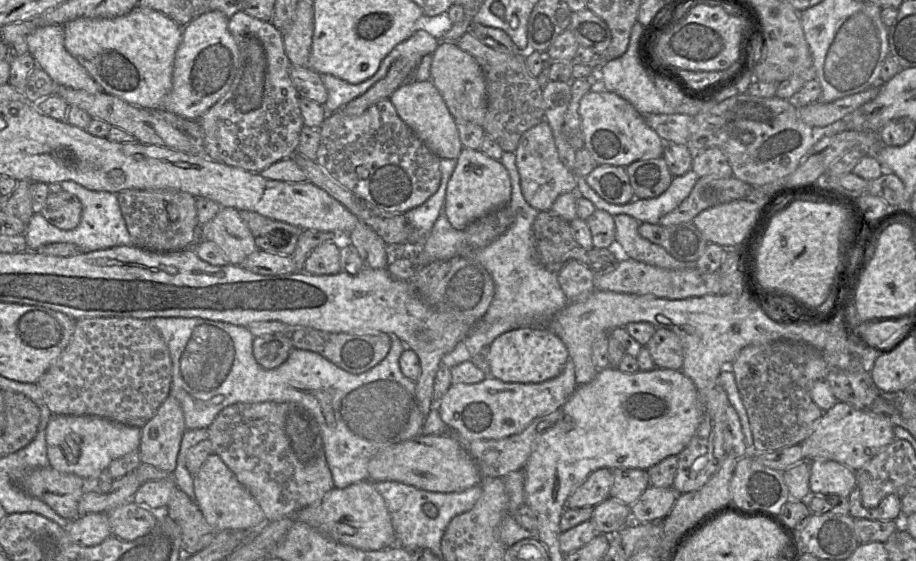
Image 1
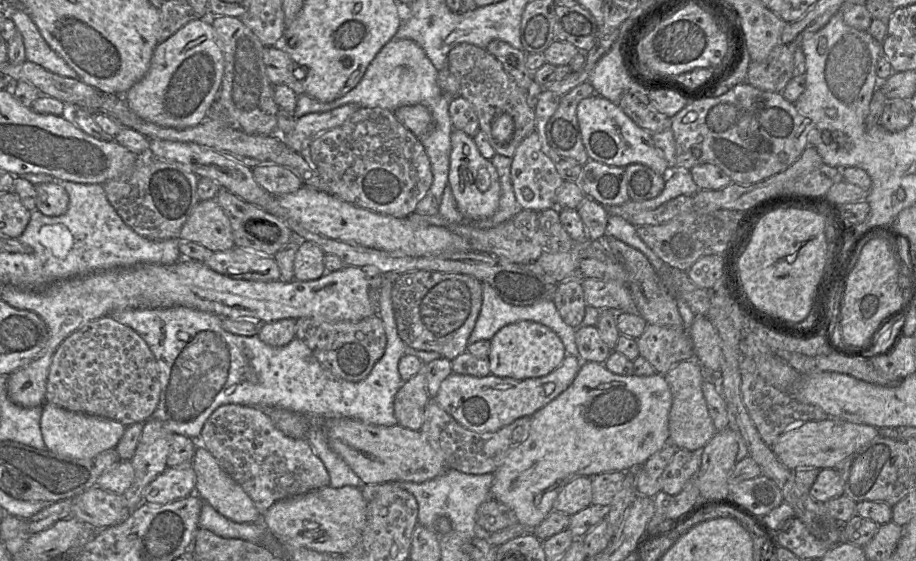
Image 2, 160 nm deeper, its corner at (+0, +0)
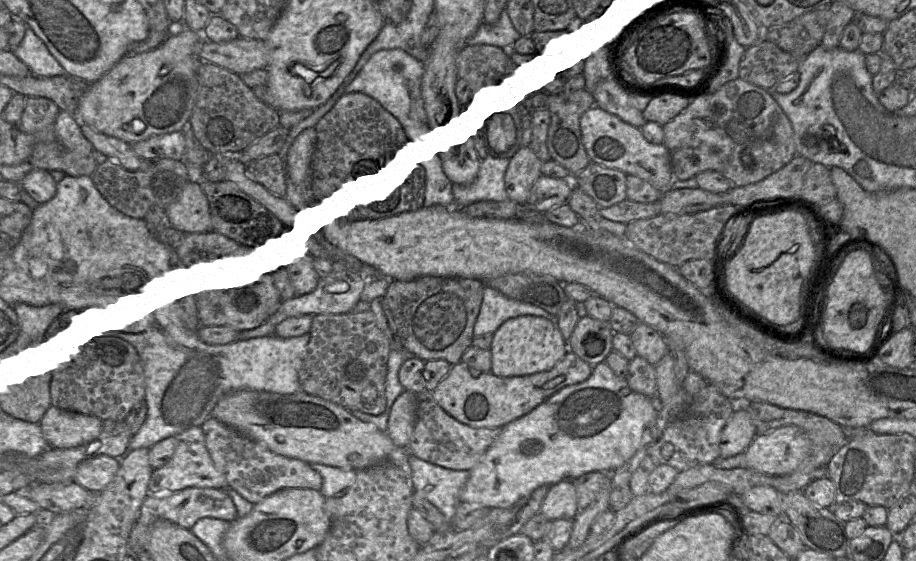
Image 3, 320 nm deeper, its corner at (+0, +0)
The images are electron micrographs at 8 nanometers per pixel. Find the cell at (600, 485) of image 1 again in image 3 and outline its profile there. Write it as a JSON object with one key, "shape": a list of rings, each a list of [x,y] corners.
{"shape":[[[560,481],[551,485],[540,513],[549,520],[574,519],[578,514],[577,494],[573,481]]]}

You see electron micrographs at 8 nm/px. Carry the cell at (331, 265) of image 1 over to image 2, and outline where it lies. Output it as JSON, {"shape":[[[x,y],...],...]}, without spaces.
{"shape":[[[302,241],[294,259],[294,278],[299,281],[315,280],[327,271],[324,266],[325,253],[313,242]]]}

